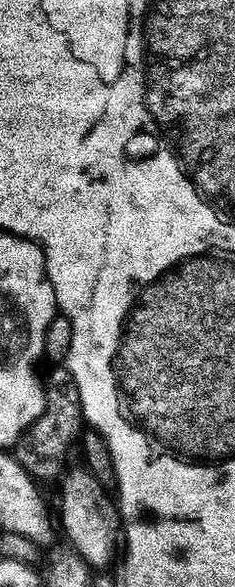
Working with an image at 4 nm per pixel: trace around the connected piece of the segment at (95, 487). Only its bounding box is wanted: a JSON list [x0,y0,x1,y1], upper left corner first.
[59,466,119,570]

